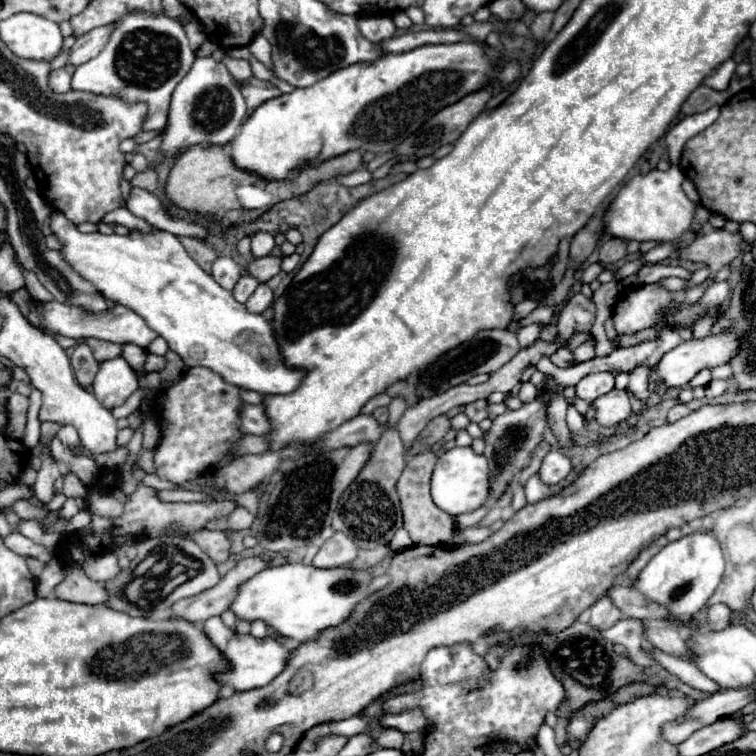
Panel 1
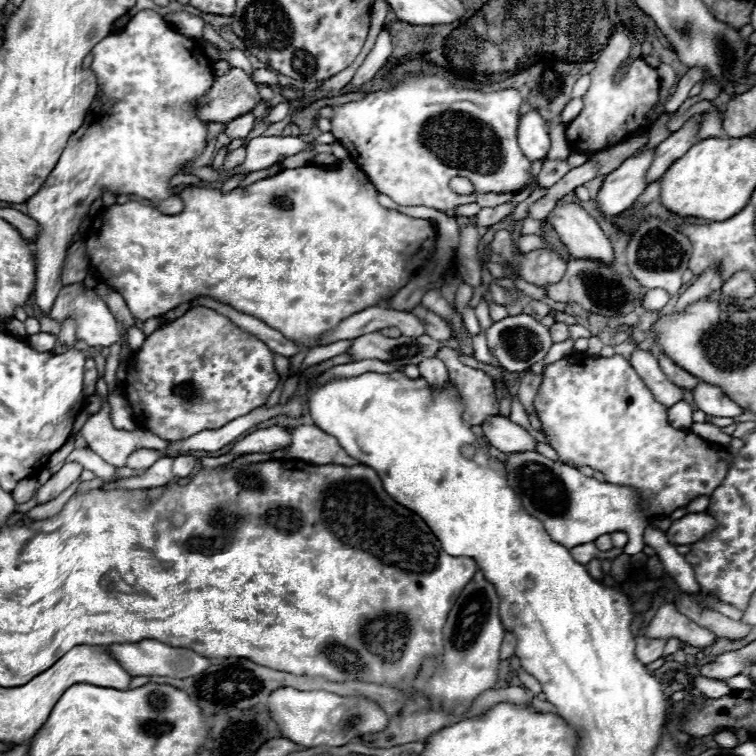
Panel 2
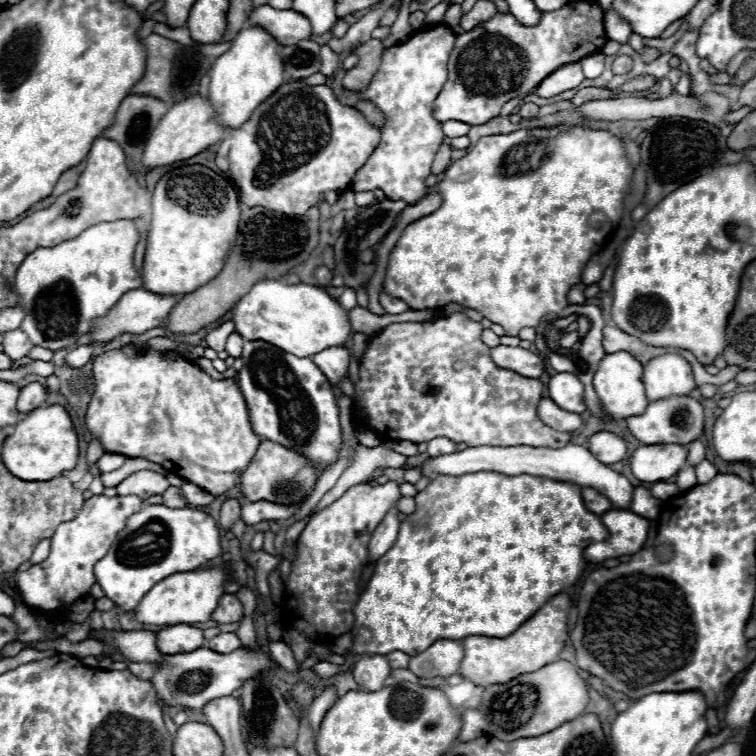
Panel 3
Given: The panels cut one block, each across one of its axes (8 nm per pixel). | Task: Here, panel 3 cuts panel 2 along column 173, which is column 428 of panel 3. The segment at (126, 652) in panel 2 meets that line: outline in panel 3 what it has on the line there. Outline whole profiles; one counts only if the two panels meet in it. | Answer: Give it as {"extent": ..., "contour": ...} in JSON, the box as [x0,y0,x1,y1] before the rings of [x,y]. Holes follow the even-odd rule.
{"extent":[408,640,464,678],"contour":[[[436,640],[424,652],[412,656],[408,668],[418,678],[452,676],[458,672],[462,658],[464,658],[462,642],[458,642],[458,640]]]}

